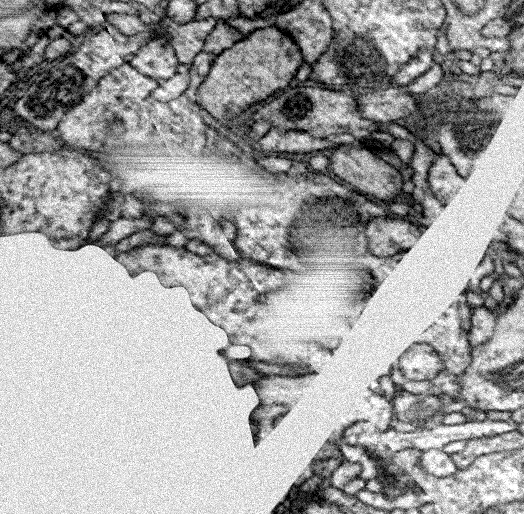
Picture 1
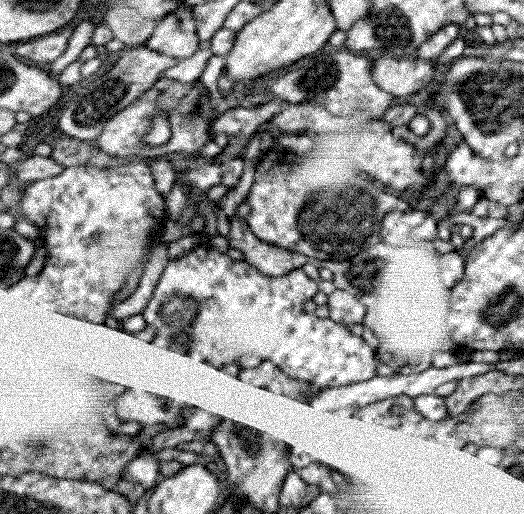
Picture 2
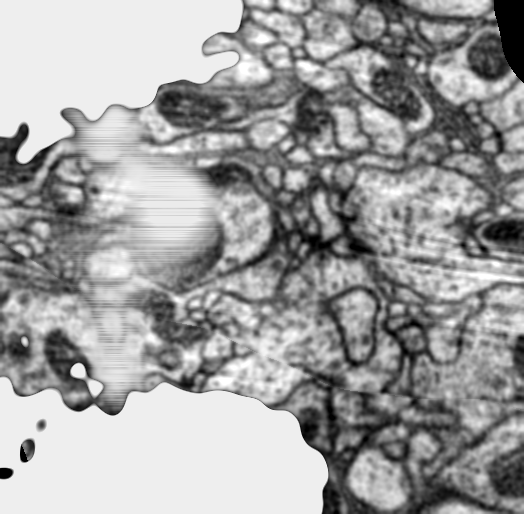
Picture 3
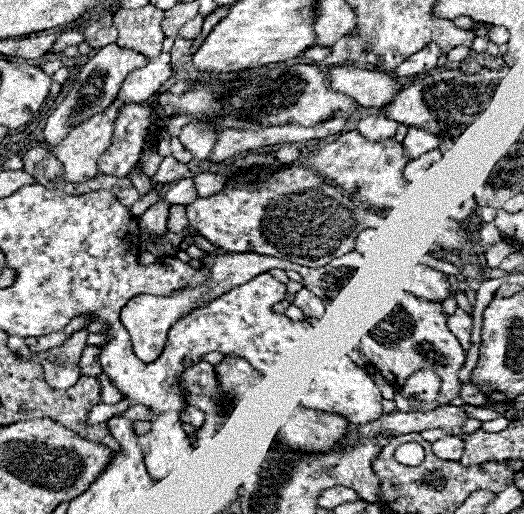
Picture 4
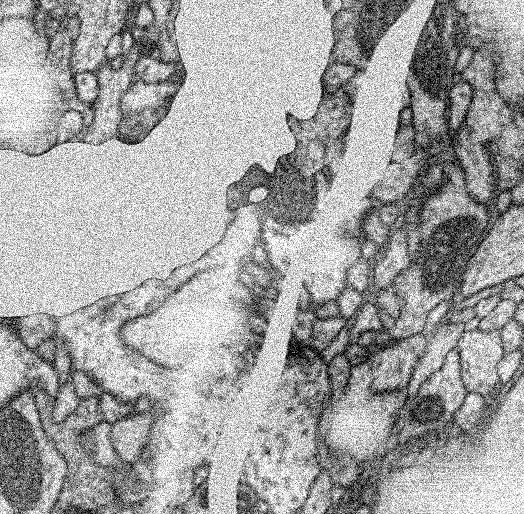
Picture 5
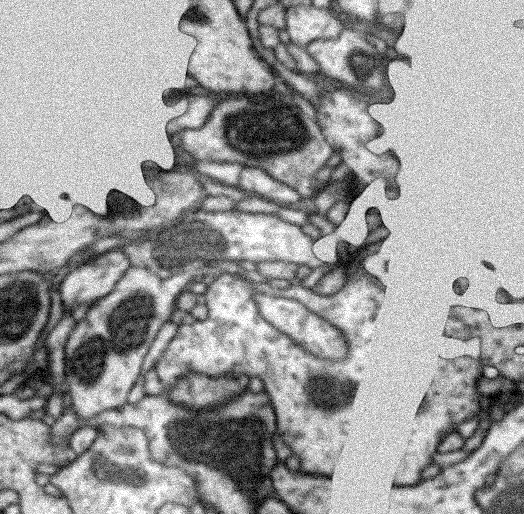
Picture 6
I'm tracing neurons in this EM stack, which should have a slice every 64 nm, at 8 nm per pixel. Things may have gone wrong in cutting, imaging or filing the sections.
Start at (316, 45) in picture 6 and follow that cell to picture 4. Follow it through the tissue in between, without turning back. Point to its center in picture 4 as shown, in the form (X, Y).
(98, 84)

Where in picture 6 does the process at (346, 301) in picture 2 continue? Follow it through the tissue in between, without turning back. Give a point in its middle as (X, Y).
(186, 302)

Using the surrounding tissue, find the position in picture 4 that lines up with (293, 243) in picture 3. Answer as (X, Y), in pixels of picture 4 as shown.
(191, 249)

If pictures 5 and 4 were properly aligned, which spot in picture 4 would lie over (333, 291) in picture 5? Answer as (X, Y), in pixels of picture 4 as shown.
(196, 207)

